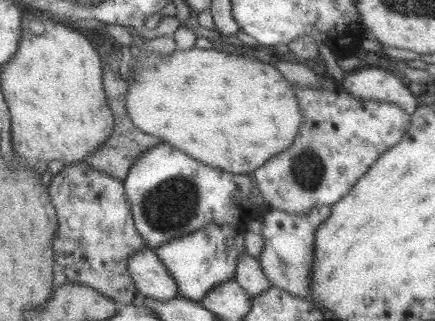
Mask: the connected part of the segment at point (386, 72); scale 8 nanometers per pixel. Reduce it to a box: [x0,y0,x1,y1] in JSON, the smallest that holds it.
[340,65,418,115]

